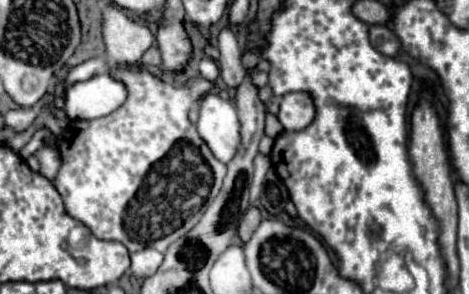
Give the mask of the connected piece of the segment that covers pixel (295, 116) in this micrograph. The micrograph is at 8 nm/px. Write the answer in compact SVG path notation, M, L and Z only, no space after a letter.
M286 93L280 99L278 121L282 123L284 131L302 131L306 125L310 125L310 121L314 121L314 113L314 101L308 93Z

